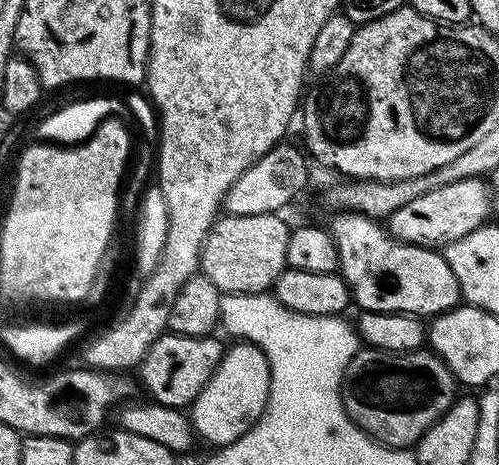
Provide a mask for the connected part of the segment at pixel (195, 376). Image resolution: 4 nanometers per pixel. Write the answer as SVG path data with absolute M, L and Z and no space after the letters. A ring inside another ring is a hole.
M165 333L150 345L146 357L140 362L138 374L148 390L147 398L154 403L161 403L167 407L191 408L192 402L206 389L210 377L218 369L226 350L225 344L216 340L215 334L199 335L174 335Z

